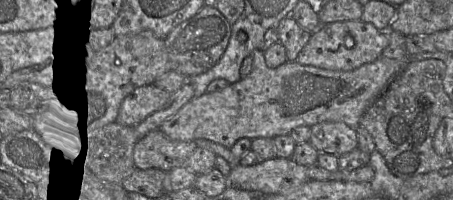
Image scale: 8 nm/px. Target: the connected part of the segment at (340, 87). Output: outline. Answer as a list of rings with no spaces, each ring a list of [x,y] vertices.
[[[260,49],[254,50],[252,57],[252,70],[247,76],[231,83],[221,91],[206,92],[201,96],[194,97],[176,114],[163,122],[159,130],[176,141],[208,139],[231,148],[241,138],[274,138],[289,135],[296,127],[311,127],[322,122],[342,122],[356,128],[360,125],[365,111],[410,61],[410,57],[406,60],[395,60],[381,56],[377,60],[352,71],[334,71],[303,65],[296,60],[288,60],[278,67],[271,68],[265,61],[264,51]]]

